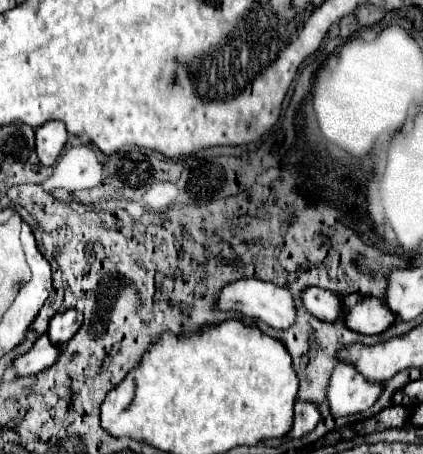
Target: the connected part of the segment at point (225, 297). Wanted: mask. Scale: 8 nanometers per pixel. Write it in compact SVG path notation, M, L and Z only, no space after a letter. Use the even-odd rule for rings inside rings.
M239 279L219 293L219 311L237 311L243 319L265 321L273 329L289 329L295 323L295 303L285 287L263 283L259 279Z

